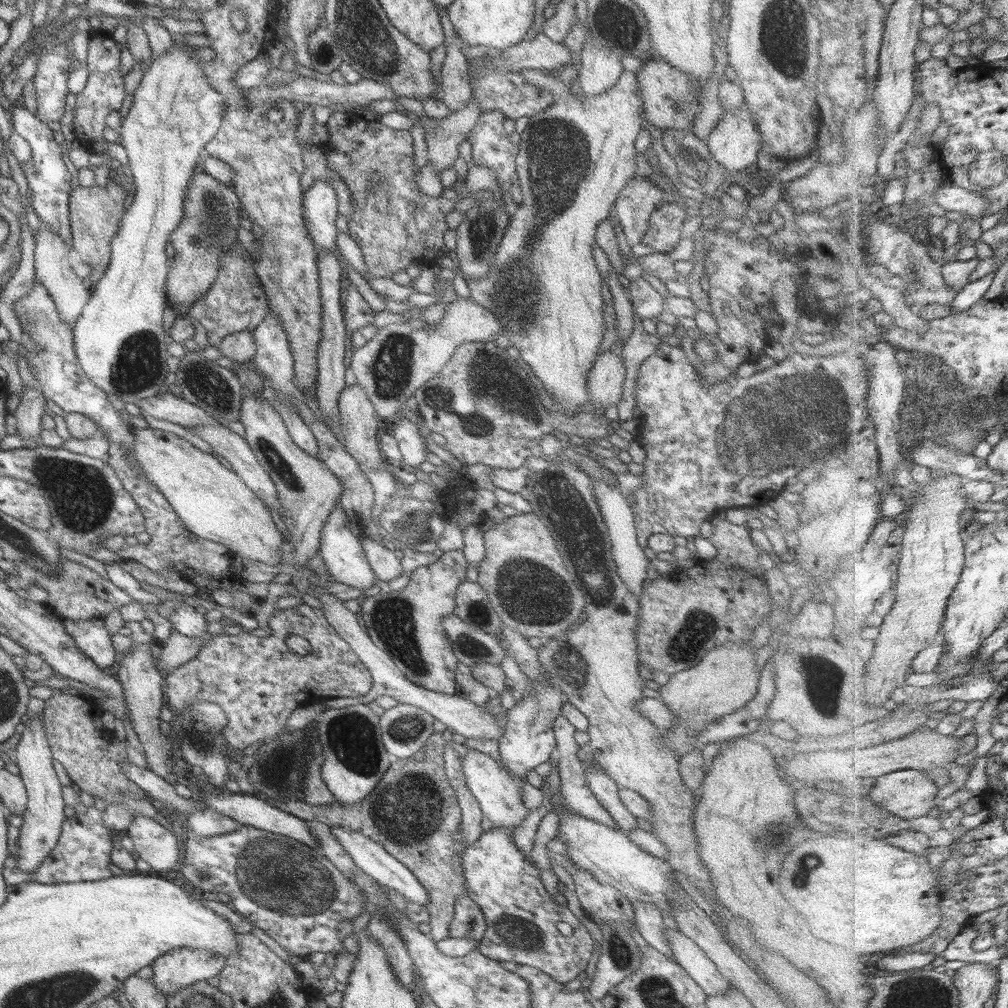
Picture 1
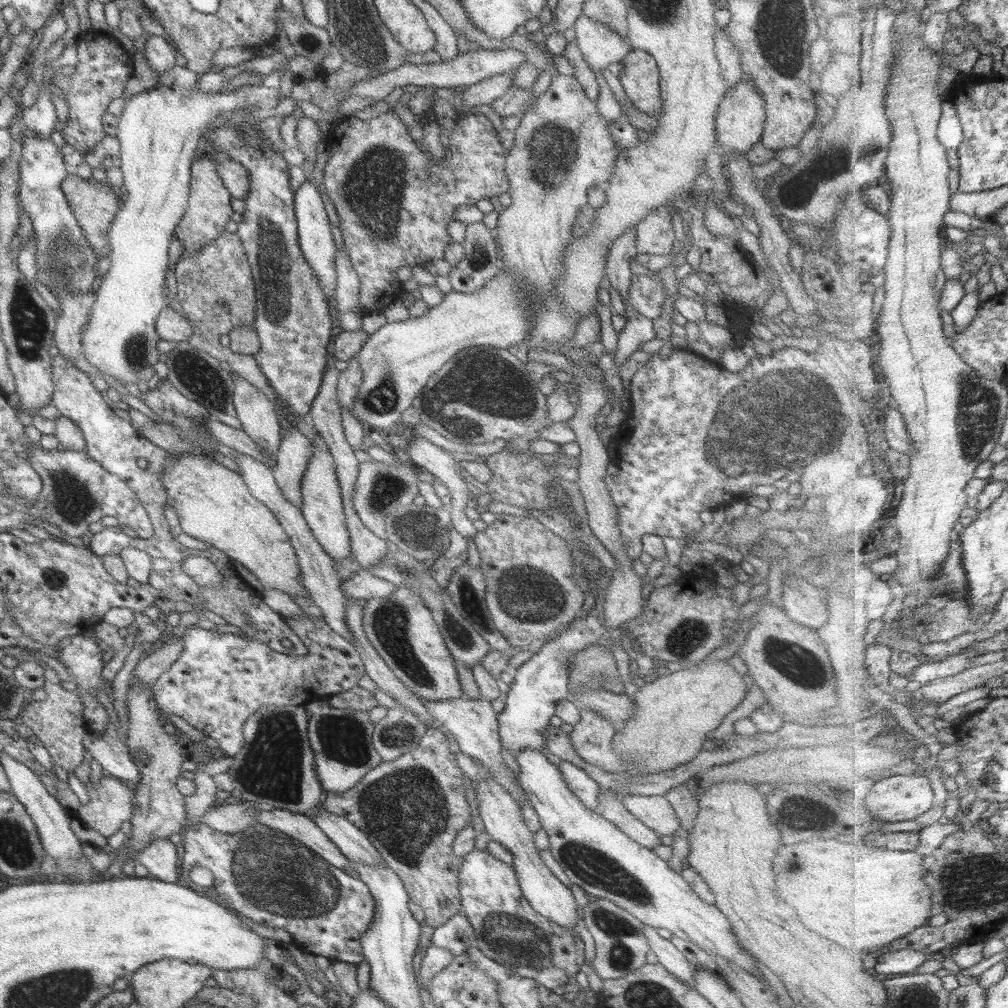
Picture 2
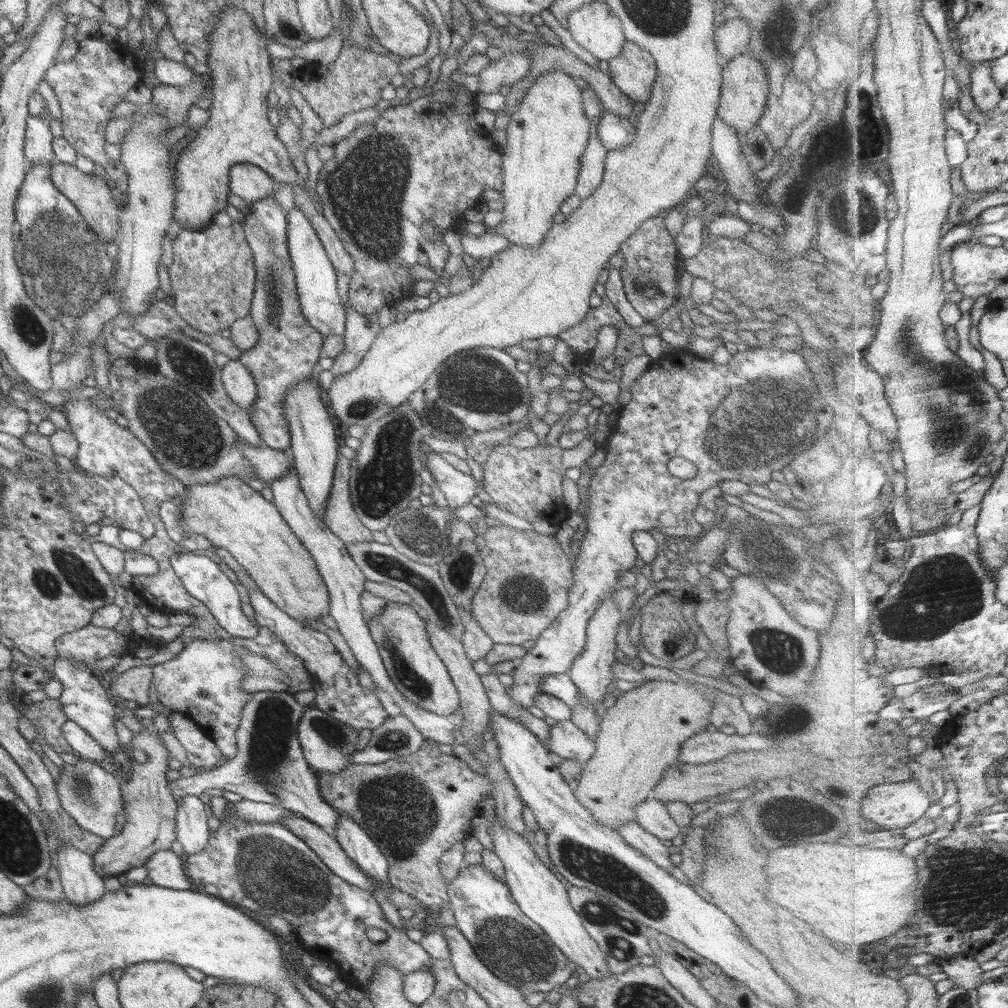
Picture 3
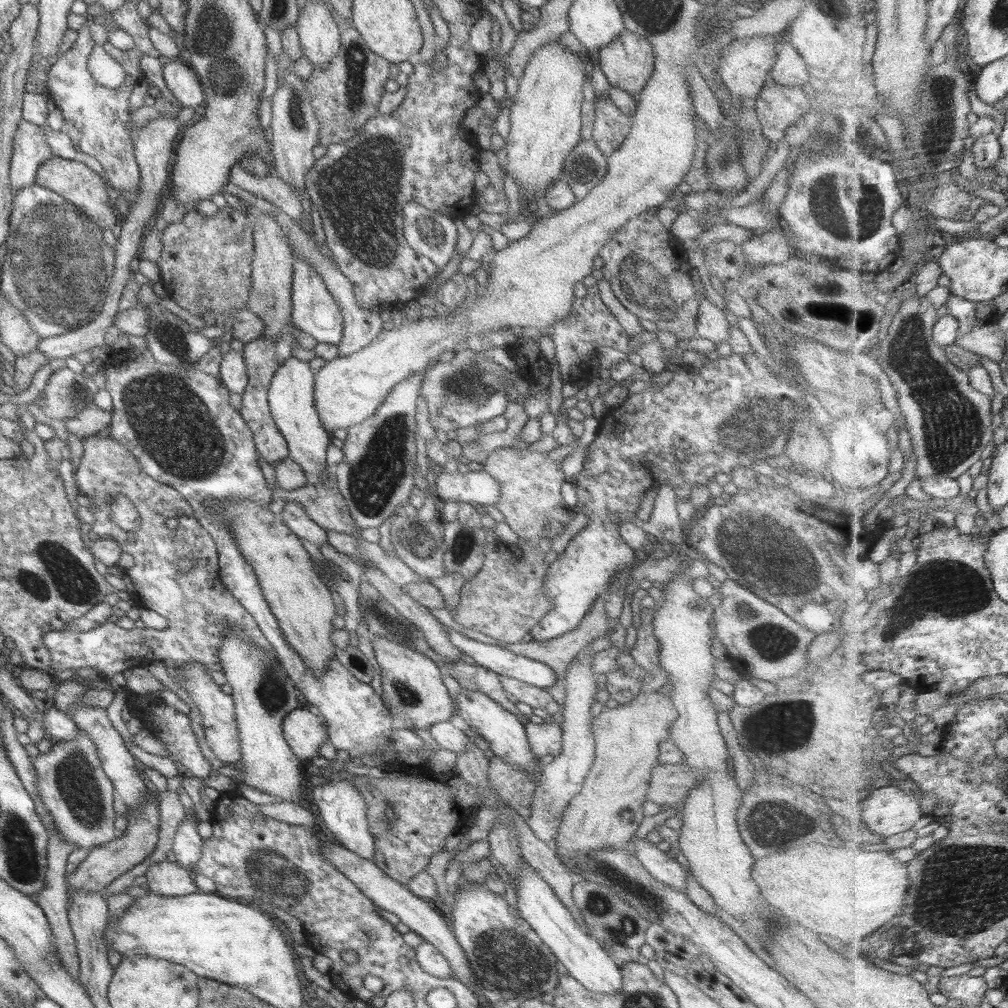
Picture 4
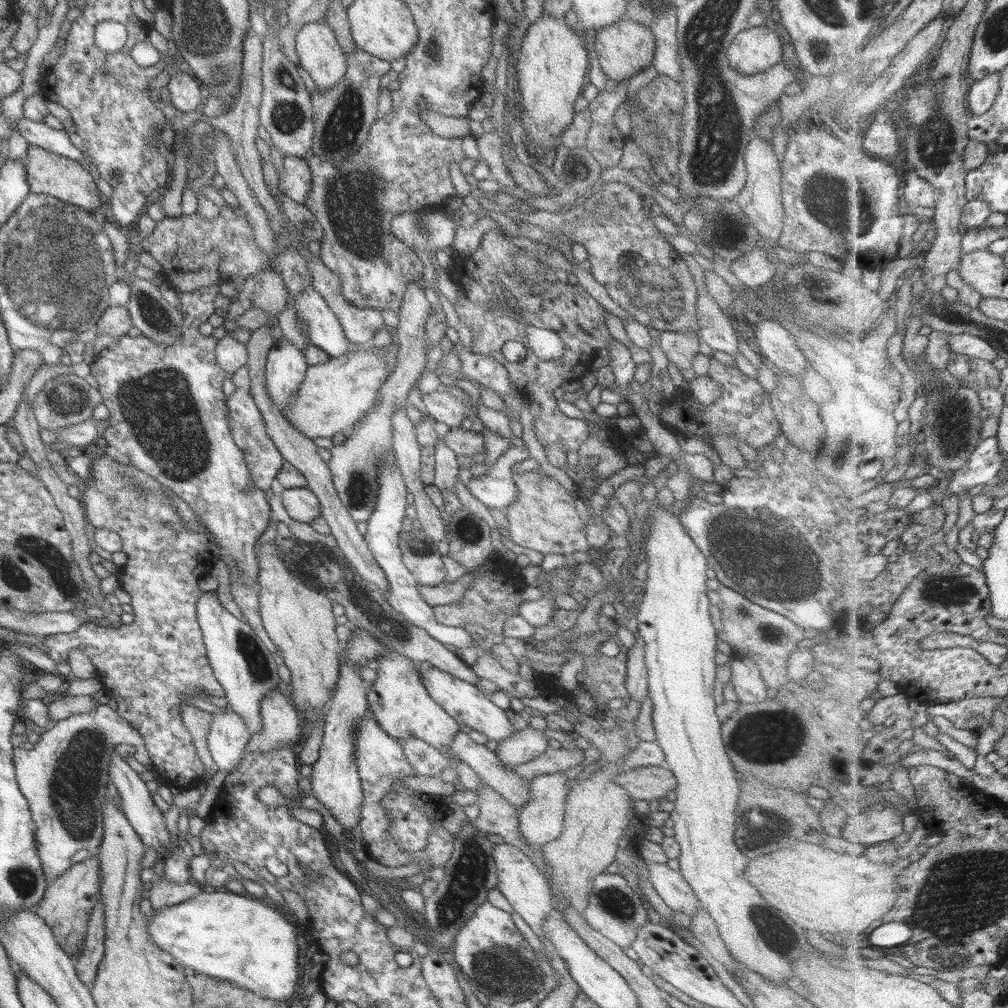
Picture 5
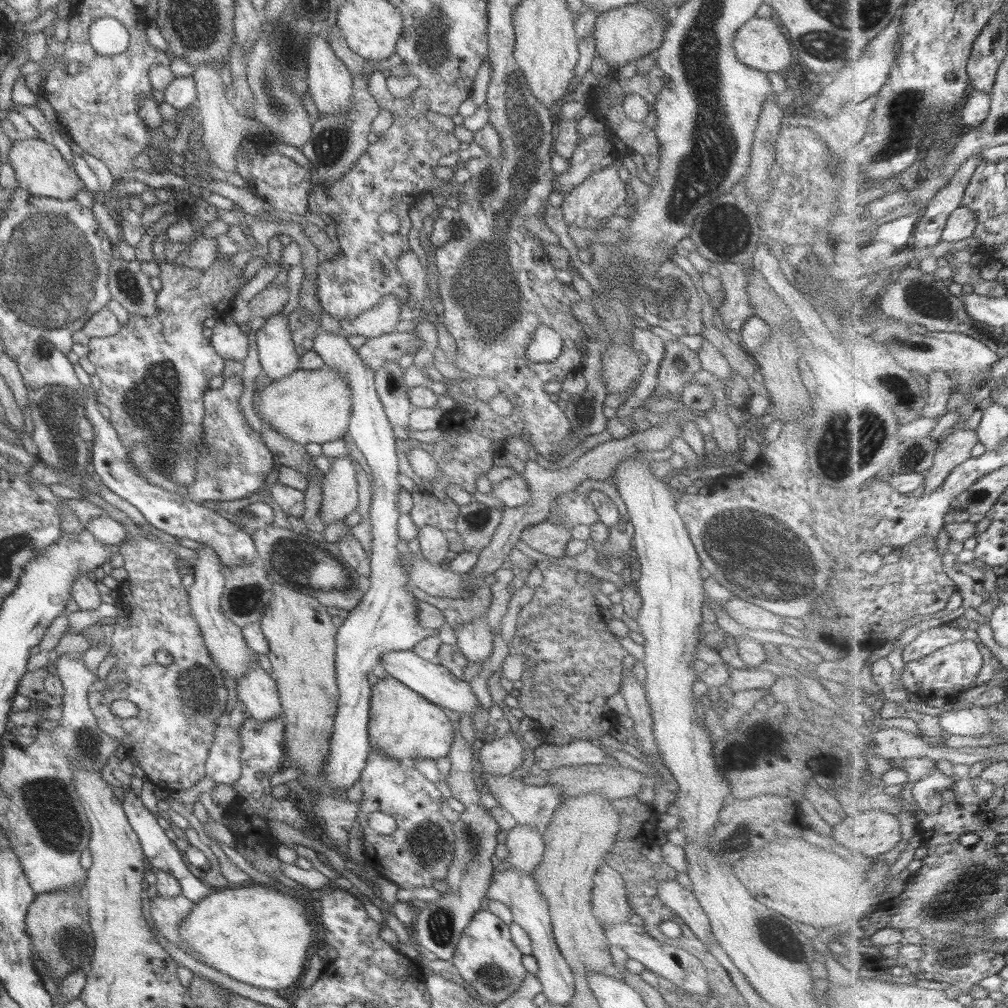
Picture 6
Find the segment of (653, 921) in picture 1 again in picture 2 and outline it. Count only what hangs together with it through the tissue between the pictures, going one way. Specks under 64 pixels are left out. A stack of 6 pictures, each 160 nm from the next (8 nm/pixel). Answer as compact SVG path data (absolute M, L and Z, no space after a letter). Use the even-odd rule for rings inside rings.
M643 925L643 936L647 941L648 950L655 954L655 962L660 964L667 972L670 972L676 979L683 981L686 985L692 986L693 967L685 960L675 946L661 938L655 929Z

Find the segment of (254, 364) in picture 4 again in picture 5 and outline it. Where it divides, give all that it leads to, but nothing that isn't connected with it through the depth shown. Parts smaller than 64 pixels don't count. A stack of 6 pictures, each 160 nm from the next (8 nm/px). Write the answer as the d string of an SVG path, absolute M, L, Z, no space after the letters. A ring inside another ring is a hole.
M243 365L241 369L235 370L235 373L229 378L233 384L233 393L229 397L225 397L227 401L225 402L225 410L227 410L227 426L229 426L231 440L233 440L235 448L239 448L243 452L243 462L245 462L247 472L251 475L252 483L259 490L267 491L284 461L263 430L263 418L259 416L259 410L249 394L249 378L247 378L246 366Z

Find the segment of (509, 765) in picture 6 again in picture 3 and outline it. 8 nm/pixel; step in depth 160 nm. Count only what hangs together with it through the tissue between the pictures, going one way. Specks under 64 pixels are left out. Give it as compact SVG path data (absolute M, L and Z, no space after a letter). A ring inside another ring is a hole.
M569 719L550 726L549 740L543 742L543 746L563 759L572 758L583 763L589 760L595 750L594 736L587 736Z

